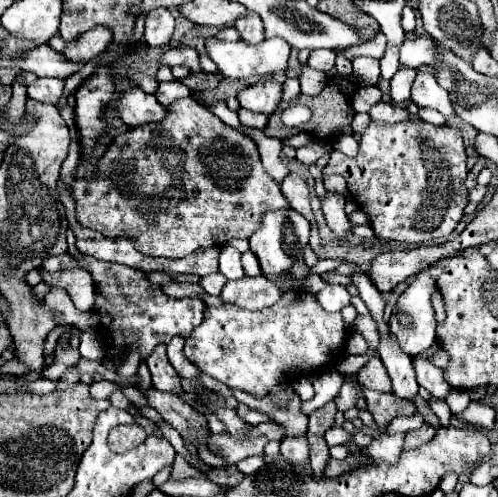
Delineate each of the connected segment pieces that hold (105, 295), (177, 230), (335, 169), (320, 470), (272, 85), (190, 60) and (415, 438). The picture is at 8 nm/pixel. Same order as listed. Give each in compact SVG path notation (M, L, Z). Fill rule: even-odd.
M69 253L53 255L43 261L45 271L59 271L59 269L73 269L81 267L93 275L95 293L105 301L95 301L95 313L99 317L99 335L109 351L107 357L121 359L129 349L137 349L141 361L145 361L159 343L169 343L175 335L189 337L193 327L199 325L205 313L205 303L201 299L173 299L163 293L161 287L149 283L145 273L131 273L129 267L113 265L99 261L89 255L81 255L81 259L71 257Z
M193 97L169 105L169 115L163 121L147 123L119 135L97 163L97 173L89 179L79 177L73 181L73 197L77 203L77 221L83 227L107 237L133 237L141 253L171 259L181 259L213 245L221 247L229 239L247 239L259 229L261 217L267 211L289 209L279 183L263 169L255 141L225 125Z
M401 121L391 127L369 127L361 137L361 149L355 159L343 159L341 151L331 151L323 175L333 173L347 179L349 195L355 199L359 209L369 215L371 227L377 239L395 239L403 243L429 243L437 237L447 237L463 217L467 205L467 189L463 187L467 177L465 167L465 145L461 131L451 125L431 125L427 121Z
M309 433L309 447L311 447L309 461L311 461L311 467L313 467L313 479L319 481L319 479L325 477L323 473L325 473L327 461L331 459L329 447L327 447L327 443L325 443L323 437L313 437L311 433Z
M263 79L263 81L243 89L237 95L237 99L243 109L249 109L253 113L271 115L281 101L281 91L283 91L283 87L279 83L275 83L273 79Z
M173 47L169 51L165 51L165 55L161 57L163 65L175 67L175 65L185 65L189 67L193 73L201 71L201 63L199 63L199 55L195 49L191 47Z
M423 425L423 427L407 433L405 435L405 443L403 443L403 451L411 451L411 449L415 449L415 447L427 443L427 441L431 441L435 437L435 433L437 433L437 429L431 427L431 425Z

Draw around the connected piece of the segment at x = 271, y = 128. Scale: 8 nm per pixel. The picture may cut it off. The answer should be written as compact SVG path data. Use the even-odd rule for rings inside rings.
M271 115L271 117L269 117L269 123L267 123L267 127L263 129L263 133L265 133L267 137L285 139L285 137L293 135L293 129L285 127L285 125L283 125L283 121L281 121L281 117L275 117L275 115Z

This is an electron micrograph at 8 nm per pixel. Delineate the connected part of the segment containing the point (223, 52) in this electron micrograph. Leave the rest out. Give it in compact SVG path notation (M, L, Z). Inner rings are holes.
M207 39L207 53L225 77L247 79L275 75L287 69L289 43L285 39L265 39L261 45L227 43Z

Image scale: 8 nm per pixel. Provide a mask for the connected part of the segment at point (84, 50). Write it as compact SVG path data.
M97 27L91 29L89 33L83 33L77 41L61 41L61 37L53 37L49 41L49 47L57 53L61 53L65 59L73 61L73 63L89 63L91 59L95 59L101 51L107 49L107 45L111 43L111 35L109 29L105 27Z

